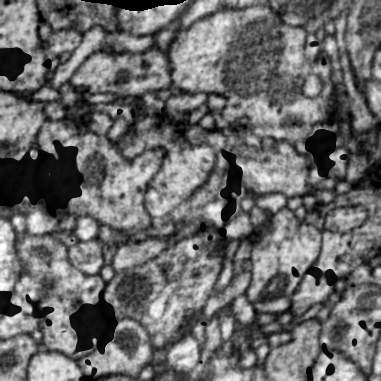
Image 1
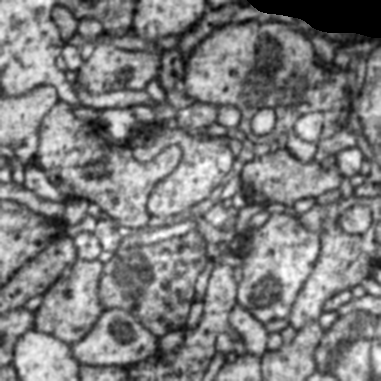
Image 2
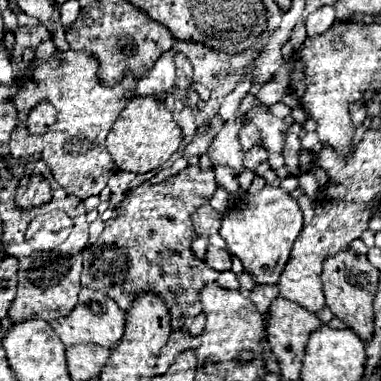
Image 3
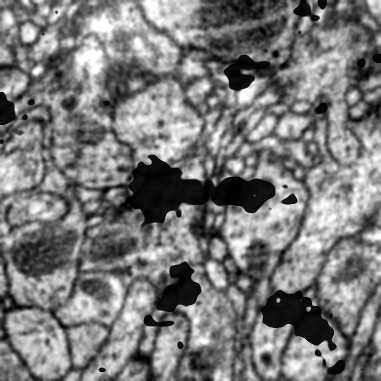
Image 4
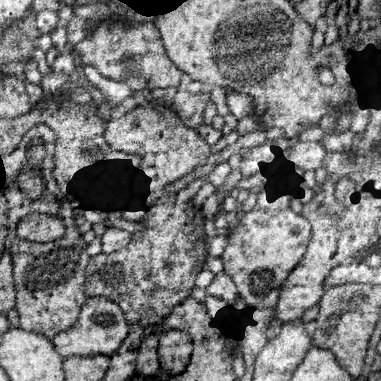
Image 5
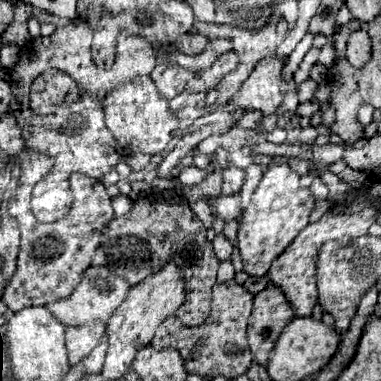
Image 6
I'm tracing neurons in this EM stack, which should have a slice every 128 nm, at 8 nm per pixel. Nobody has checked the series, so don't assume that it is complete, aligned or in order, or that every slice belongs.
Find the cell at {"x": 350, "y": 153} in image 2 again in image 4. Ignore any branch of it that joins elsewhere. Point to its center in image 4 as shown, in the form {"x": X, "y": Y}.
{"x": 290, "y": 125}

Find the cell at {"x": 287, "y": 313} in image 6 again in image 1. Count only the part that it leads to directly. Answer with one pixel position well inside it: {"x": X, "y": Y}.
{"x": 287, "y": 366}

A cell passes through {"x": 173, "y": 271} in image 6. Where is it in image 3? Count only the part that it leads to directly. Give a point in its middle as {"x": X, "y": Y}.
{"x": 132, "y": 365}

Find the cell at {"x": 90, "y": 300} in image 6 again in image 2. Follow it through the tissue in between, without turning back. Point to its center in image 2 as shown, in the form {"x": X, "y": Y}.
{"x": 117, "y": 339}

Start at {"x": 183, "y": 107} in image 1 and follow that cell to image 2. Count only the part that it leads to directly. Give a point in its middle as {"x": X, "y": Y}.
{"x": 179, "y": 101}

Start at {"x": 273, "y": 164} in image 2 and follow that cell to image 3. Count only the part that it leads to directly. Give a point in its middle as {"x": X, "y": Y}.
{"x": 250, "y": 136}

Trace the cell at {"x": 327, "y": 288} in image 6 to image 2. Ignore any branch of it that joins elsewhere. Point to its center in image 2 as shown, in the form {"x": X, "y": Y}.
{"x": 345, "y": 352}

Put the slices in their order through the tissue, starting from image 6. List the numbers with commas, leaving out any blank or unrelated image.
6, 3, 4, 5, 1, 2

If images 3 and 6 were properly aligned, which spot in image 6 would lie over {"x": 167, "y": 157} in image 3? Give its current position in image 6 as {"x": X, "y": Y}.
{"x": 177, "y": 144}

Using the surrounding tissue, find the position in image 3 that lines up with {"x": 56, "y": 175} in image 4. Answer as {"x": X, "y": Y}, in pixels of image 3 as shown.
{"x": 66, "y": 196}

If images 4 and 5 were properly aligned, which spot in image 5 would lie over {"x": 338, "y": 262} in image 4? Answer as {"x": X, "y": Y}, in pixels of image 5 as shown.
{"x": 331, "y": 295}

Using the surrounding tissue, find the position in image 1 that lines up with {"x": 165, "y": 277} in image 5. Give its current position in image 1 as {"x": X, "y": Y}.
{"x": 179, "y": 291}

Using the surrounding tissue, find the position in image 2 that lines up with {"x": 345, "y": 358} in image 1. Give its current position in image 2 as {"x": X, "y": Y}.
{"x": 333, "y": 377}

